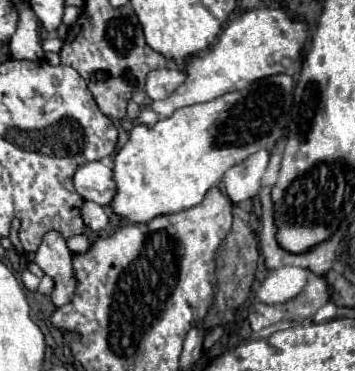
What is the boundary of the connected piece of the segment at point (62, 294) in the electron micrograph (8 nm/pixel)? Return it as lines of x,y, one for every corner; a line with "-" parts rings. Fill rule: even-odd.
48,231
42,237
42,243
34,255
34,261
56,283
50,295
54,305
62,307
70,303
76,289
76,279
72,269
72,251
66,247
66,239
58,235
58,231

